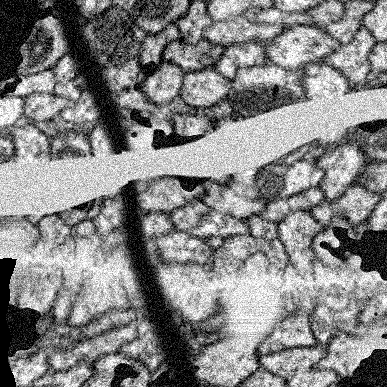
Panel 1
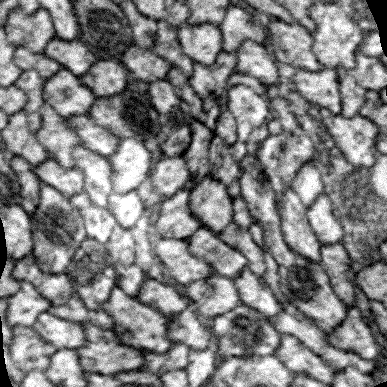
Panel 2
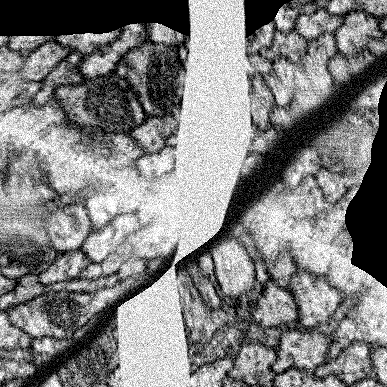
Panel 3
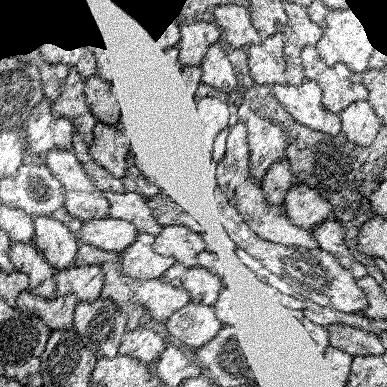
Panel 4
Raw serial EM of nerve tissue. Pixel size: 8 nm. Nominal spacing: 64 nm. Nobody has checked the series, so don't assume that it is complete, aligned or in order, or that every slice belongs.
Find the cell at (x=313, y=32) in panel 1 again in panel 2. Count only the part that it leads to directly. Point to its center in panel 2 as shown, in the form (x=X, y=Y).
(x=65, y=92)

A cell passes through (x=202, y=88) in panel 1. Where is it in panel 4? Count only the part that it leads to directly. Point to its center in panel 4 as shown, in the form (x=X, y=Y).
(x=50, y=235)

